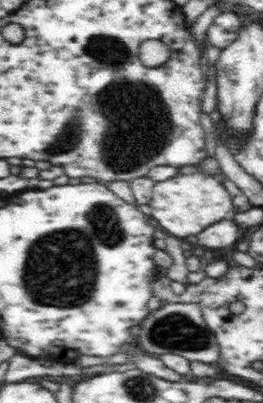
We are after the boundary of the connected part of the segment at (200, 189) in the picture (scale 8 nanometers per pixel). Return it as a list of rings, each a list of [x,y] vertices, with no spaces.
[[[197,172],[193,174],[178,174],[166,181],[156,182],[150,205],[151,216],[155,224],[162,230],[184,240],[188,235],[198,235],[208,225],[226,219],[232,209],[232,196],[215,176]]]

